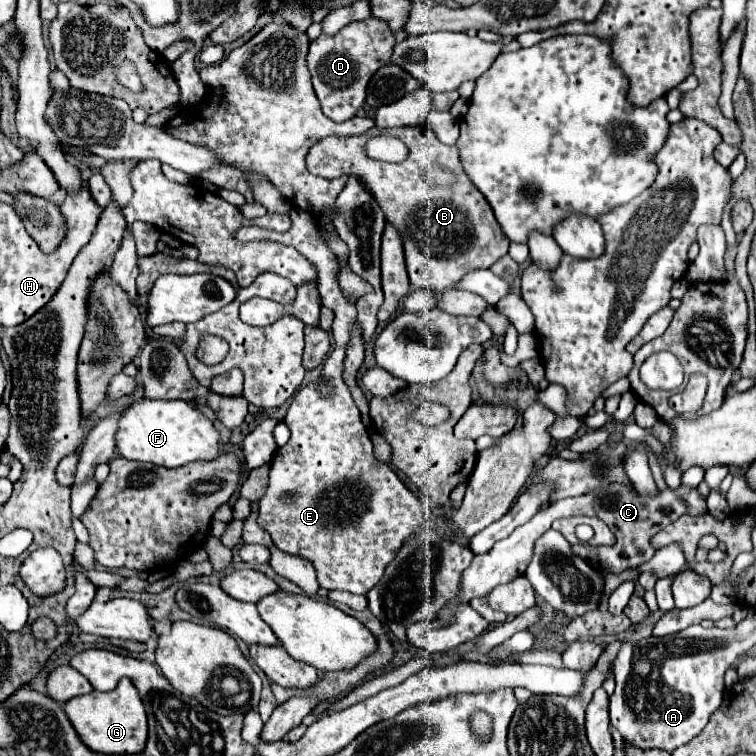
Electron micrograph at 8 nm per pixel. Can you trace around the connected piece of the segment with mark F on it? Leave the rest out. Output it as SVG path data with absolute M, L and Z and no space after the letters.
M136 400L120 418L116 434L120 456L136 462L150 462L164 468L178 468L190 462L210 462L220 454L220 432L198 408L182 400Z

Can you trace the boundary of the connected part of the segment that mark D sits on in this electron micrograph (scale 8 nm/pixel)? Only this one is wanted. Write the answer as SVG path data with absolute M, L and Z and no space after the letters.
M368 18L356 24L348 24L336 36L320 36L310 44L306 62L312 76L314 92L322 104L322 112L334 120L344 122L362 108L366 98L366 86L372 74L390 62L394 48L392 30L388 24L376 18Z

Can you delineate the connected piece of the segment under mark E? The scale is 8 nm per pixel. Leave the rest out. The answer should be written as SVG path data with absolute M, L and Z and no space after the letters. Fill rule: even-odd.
M292 208L290 220L292 228L284 234L258 226L242 226L234 232L234 238L238 242L268 240L294 246L316 264L320 298L324 306L336 312L332 324L334 350L326 358L320 374L322 380L328 380L332 394L324 396L318 390L318 382L310 382L294 396L284 418L292 436L274 452L268 490L258 508L258 524L272 536L282 552L312 562L320 588L366 594L378 584L404 538L418 530L412 514L414 510L420 510L420 526L424 526L424 502L400 482L388 464L378 462L372 454L372 442L360 420L360 412L342 380L342 364L356 322L356 306L344 298L338 286L336 272L340 266L324 240L320 240L316 218L302 208ZM284 494L292 498L284 502Z

